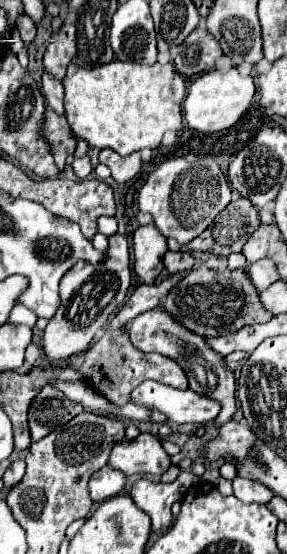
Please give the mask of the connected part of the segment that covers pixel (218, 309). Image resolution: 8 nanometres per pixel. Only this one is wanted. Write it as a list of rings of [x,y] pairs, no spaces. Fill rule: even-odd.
[[[205,266],[191,270],[177,286],[173,286],[173,290],[161,302],[161,308],[173,314],[181,326],[201,336],[229,334],[247,324],[267,322],[271,318],[271,314],[261,306],[259,294],[243,270],[209,270]]]

